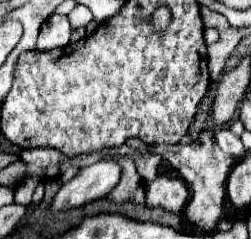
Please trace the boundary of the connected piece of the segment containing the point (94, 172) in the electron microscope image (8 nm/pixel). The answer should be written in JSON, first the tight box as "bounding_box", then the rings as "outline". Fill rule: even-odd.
{"bounding_box":[52,161,122,211],"outline":[[[98,161],[82,167],[78,175],[62,185],[52,201],[52,211],[74,209],[108,195],[120,181],[122,167],[116,161]]]}

